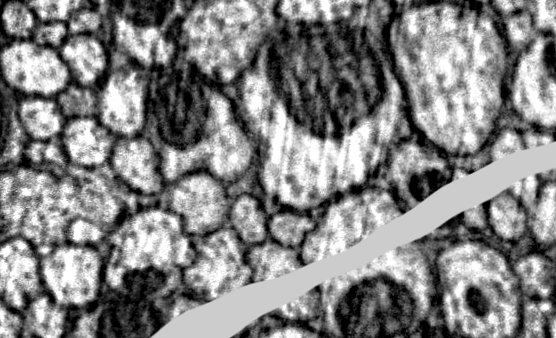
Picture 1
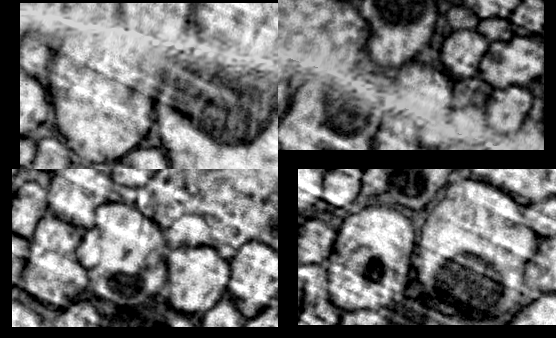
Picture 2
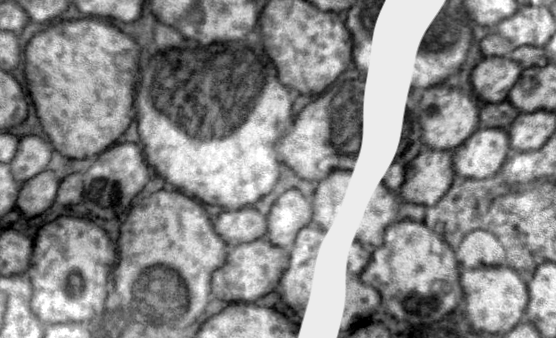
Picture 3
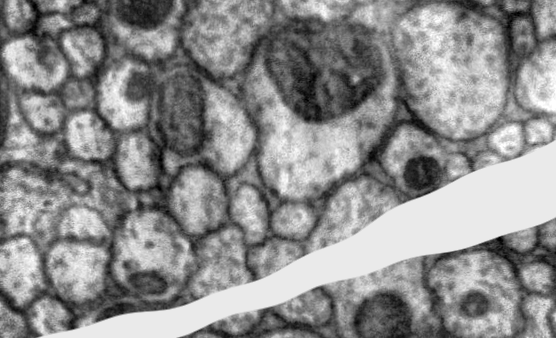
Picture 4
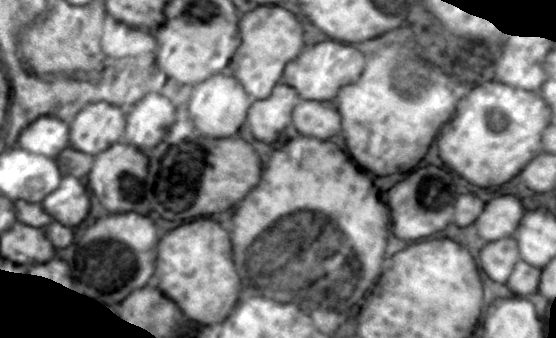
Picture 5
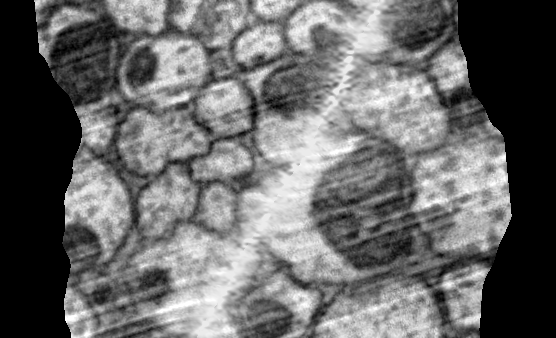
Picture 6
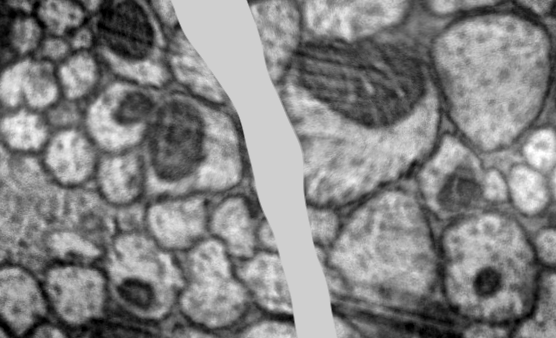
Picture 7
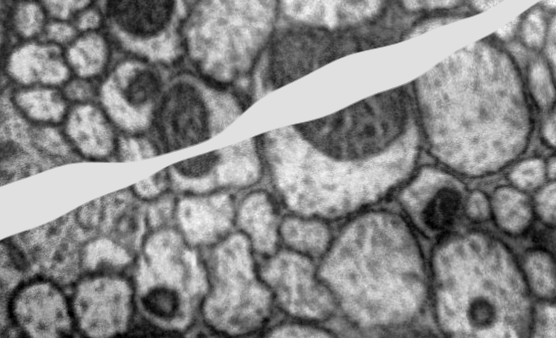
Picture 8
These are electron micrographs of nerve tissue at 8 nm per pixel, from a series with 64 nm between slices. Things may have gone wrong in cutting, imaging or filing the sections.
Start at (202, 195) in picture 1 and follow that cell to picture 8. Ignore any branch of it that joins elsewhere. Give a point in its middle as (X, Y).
(205, 221)

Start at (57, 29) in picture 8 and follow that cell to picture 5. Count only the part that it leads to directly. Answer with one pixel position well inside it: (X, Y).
(33, 214)

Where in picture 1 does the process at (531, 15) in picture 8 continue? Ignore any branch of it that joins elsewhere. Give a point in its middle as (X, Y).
(510, 0)

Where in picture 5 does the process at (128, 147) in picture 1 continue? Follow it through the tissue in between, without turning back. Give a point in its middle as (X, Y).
(149, 123)

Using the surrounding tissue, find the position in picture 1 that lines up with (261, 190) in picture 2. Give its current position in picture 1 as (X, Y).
(13, 196)

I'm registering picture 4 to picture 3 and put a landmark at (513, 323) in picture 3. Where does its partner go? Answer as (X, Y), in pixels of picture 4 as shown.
(57, 293)

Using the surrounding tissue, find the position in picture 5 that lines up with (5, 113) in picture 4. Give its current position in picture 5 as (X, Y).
(8, 123)

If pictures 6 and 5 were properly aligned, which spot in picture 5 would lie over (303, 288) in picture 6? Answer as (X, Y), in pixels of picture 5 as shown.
(397, 220)

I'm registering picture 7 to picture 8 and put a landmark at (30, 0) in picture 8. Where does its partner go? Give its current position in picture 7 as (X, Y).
(28, 14)

